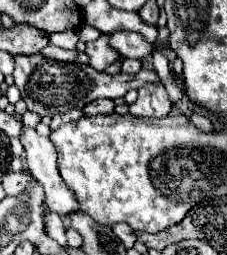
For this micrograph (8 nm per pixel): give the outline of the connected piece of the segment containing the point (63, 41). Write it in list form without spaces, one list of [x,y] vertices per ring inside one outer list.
[[[62,31],[62,33],[52,33],[50,43],[64,47],[64,49],[76,49],[78,43],[78,33],[76,31]]]

